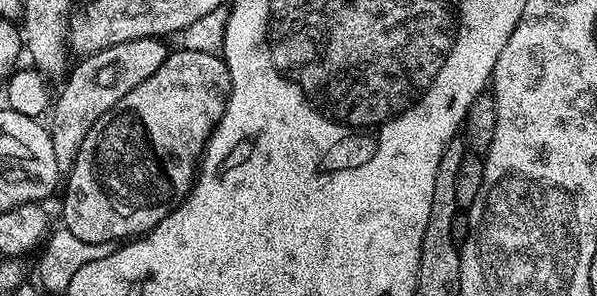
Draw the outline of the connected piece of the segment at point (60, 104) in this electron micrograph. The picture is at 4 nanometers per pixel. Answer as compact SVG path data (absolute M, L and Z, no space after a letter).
M158 37L146 39L130 39L130 43L118 43L118 47L106 47L106 51L98 51L94 55L77 60L68 82L60 89L60 98L55 98L50 109L50 132L54 143L54 155L58 159L61 174L67 175L76 162L78 151L82 147L82 139L94 127L94 123L106 111L110 111L138 83L150 79L158 67L168 57L170 49Z

